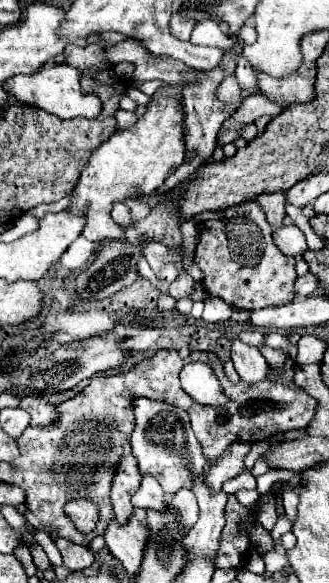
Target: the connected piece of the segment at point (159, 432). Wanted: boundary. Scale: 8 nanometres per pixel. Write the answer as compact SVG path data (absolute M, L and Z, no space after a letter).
M136 398L134 400L134 416L136 426L130 436L132 454L138 460L140 472L152 474L166 494L176 494L182 486L190 488L190 480L194 476L202 476L206 468L206 458L202 454L202 446L190 428L188 414L168 402Z

